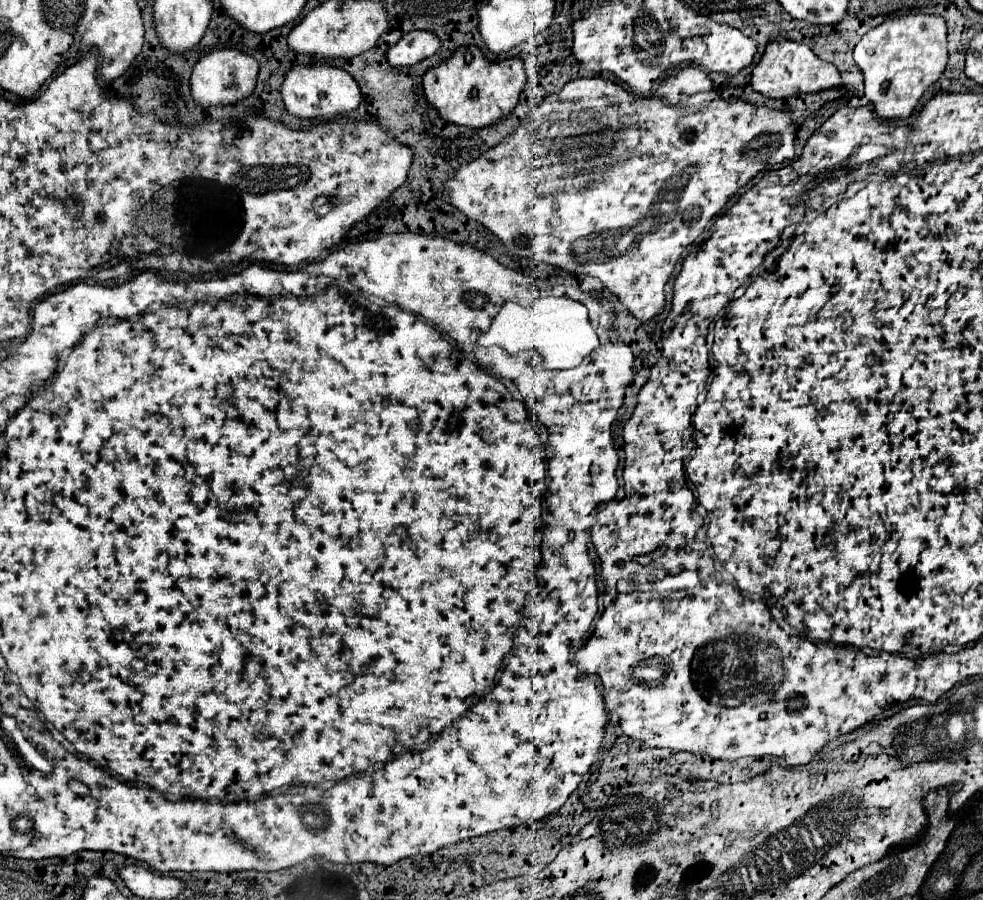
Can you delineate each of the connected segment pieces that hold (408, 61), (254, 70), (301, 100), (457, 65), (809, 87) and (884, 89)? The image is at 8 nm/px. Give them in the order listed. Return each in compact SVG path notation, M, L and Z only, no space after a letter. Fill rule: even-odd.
M414 30L404 34L390 50L388 50L388 62L390 66L412 66L432 54L440 48L440 40L426 30Z
M234 48L212 50L206 56L202 56L192 70L192 96L196 104L204 108L218 104L234 104L252 94L256 86L256 76L258 76L258 62L250 54L238 52Z
M308 64L308 66L292 66L288 70L282 82L282 98L286 110L294 116L332 120L358 108L362 96L356 80L346 70L330 64Z
M460 46L452 56L424 74L424 92L428 102L440 116L458 126L484 128L498 122L504 114L514 110L526 86L526 70L520 58L506 58L490 62L478 46Z
M774 38L768 42L760 62L752 70L752 88L768 98L790 98L796 94L818 92L824 88L840 86L840 74L834 64L820 60L806 44L798 44L788 38Z
M910 14L886 20L862 36L862 40L854 48L854 60L864 74L864 94L874 104L876 114L880 118L908 118L926 88L932 86L946 68L946 22L936 14Z

